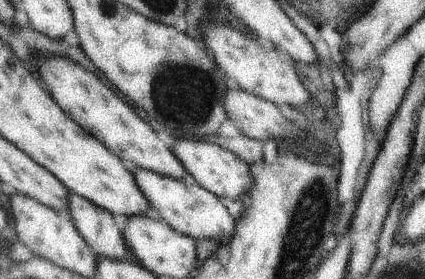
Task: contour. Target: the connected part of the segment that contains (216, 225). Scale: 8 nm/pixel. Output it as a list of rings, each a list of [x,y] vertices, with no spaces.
[[[136,168],[136,172],[131,174],[143,196],[149,200],[149,208],[155,209],[162,221],[167,222],[173,230],[195,240],[215,239],[218,244],[233,238],[235,219],[229,214],[229,210],[219,202],[218,196],[201,188],[193,180],[184,182],[183,178],[177,180],[143,168]]]

